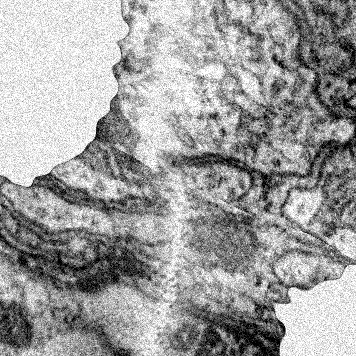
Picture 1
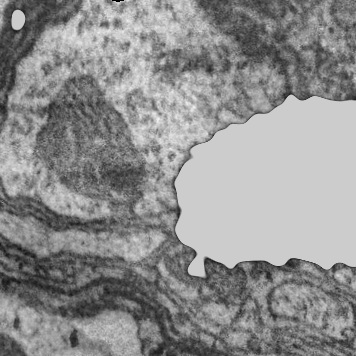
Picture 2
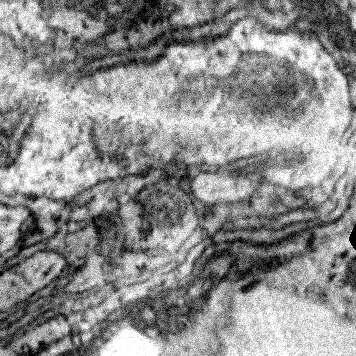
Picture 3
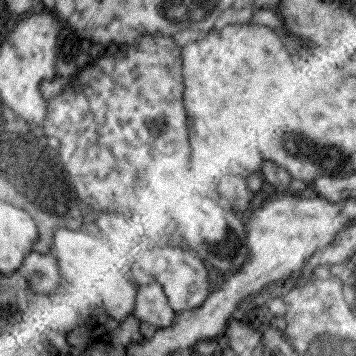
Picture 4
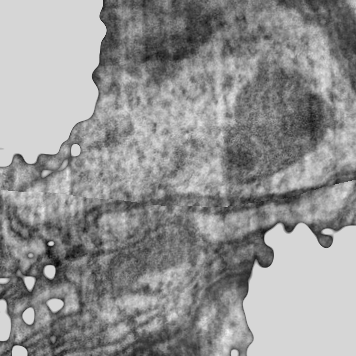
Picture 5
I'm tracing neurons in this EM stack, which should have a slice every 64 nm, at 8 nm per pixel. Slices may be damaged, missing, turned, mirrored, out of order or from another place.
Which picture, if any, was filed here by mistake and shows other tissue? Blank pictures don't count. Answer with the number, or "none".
4

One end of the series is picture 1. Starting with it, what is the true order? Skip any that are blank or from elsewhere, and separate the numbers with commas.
1, 2, 5, 3

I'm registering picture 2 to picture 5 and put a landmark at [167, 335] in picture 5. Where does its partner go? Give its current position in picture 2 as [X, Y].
[191, 349]

